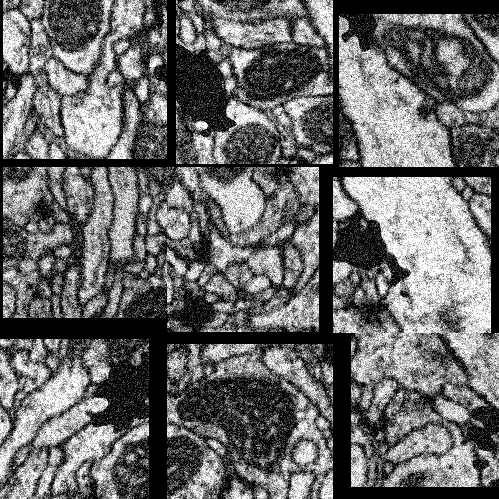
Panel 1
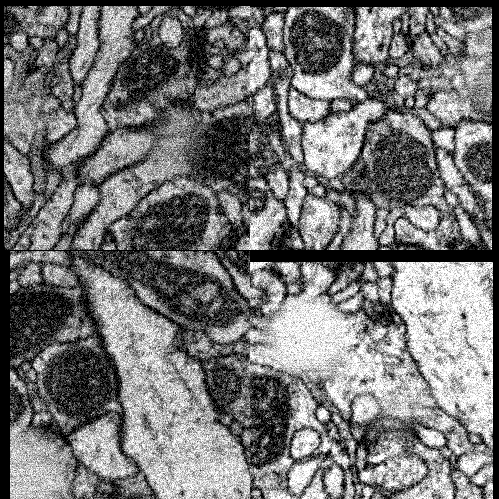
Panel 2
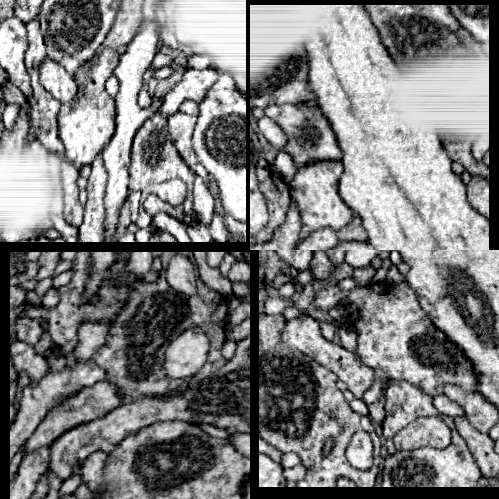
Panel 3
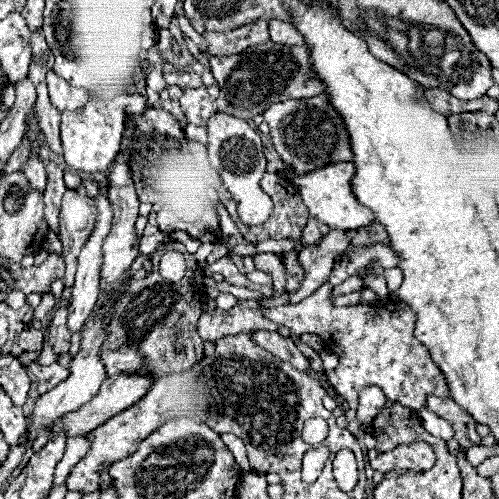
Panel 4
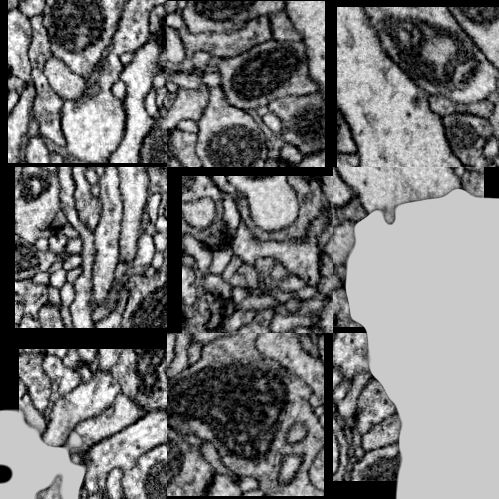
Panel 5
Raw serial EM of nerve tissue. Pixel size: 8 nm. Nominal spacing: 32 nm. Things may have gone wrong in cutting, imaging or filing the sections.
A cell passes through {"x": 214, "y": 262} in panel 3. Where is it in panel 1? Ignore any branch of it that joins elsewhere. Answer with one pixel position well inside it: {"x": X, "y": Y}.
{"x": 195, "y": 271}

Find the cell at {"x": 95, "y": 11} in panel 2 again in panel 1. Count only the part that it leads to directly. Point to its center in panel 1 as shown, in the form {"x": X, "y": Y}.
{"x": 96, "y": 241}

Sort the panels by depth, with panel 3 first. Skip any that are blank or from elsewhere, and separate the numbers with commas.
3, 5, 1, 4, 2

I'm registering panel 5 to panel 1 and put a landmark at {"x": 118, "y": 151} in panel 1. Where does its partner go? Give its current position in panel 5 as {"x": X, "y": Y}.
{"x": 122, "y": 155}

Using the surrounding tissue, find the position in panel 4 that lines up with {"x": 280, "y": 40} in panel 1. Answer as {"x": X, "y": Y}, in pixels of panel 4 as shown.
{"x": 256, "y": 42}

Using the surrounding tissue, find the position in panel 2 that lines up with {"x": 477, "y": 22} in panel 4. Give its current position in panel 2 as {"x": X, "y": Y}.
{"x": 241, "y": 267}

